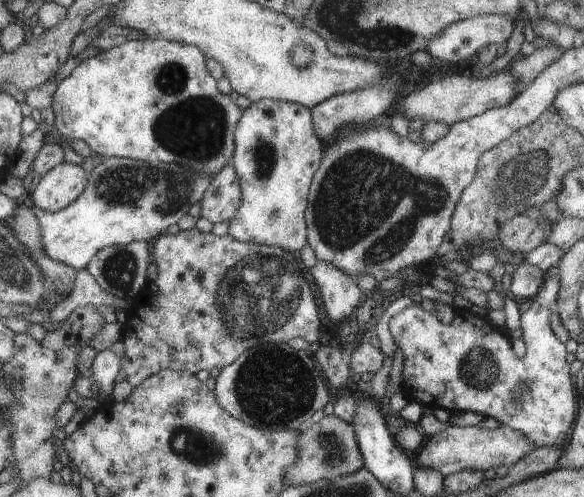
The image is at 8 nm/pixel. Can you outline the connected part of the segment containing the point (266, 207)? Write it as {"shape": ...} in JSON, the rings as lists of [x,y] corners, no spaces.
{"shape":[[[267,98],[251,102],[235,124],[233,136],[234,153],[230,163],[239,177],[242,205],[229,220],[228,234],[240,242],[281,246],[297,254],[307,240],[306,204],[310,183],[321,163],[324,145],[314,134],[310,108],[295,102]]]}

